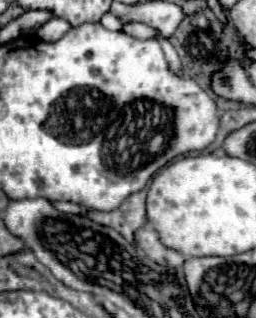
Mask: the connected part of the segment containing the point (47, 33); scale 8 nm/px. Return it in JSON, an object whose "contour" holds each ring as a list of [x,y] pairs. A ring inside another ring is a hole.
{"contour":[[[51,18],[49,22],[45,22],[43,26],[39,26],[39,30],[37,30],[37,36],[41,38],[41,40],[45,40],[45,42],[55,42],[55,40],[59,40],[63,34],[67,34],[67,30],[71,30],[73,26],[67,22],[67,20],[63,20],[63,18]]]}

